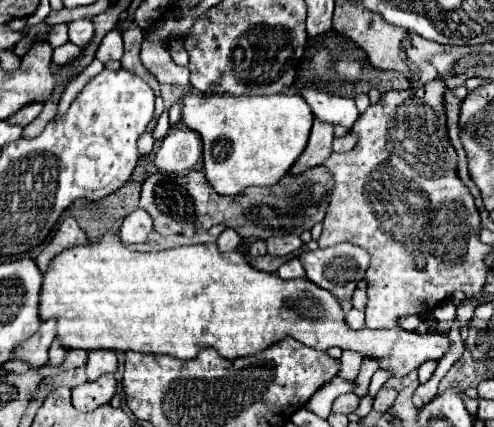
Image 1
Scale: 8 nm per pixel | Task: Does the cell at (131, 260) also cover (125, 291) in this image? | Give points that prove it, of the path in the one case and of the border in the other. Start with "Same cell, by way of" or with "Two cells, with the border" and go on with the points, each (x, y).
Same cell, by way of (130, 276)

